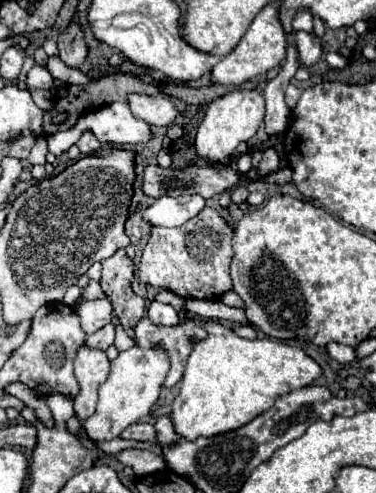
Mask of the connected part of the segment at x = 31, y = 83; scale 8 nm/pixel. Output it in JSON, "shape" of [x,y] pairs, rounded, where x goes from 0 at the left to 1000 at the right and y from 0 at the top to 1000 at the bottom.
{"shape":[[[90,132],[69,156],[69,168],[74,181],[133,181],[144,172],[144,160],[117,132]]]}

